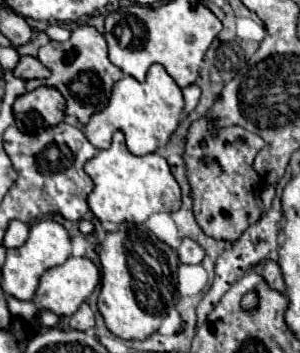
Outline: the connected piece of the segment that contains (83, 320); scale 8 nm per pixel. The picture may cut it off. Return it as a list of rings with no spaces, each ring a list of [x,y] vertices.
[[[83,303],[73,315],[71,315],[71,321],[69,321],[71,329],[79,329],[79,331],[89,331],[93,325],[95,325],[95,317],[93,317],[93,311],[87,303]]]

